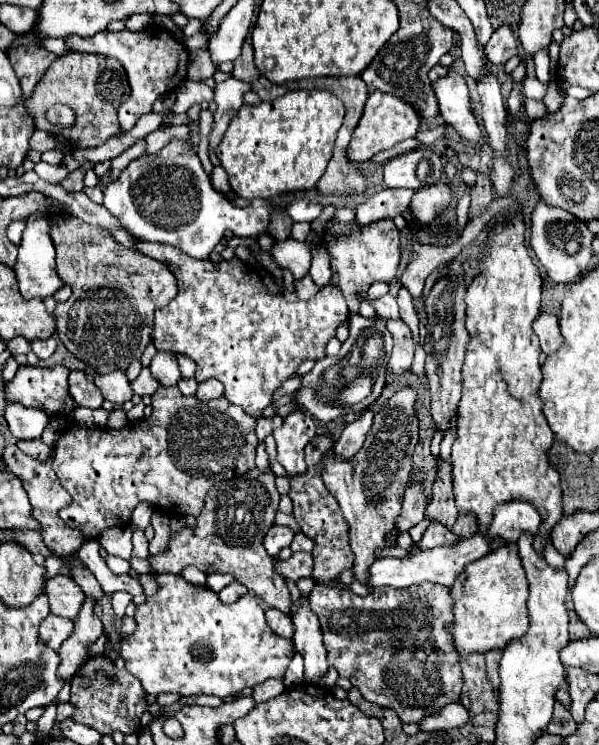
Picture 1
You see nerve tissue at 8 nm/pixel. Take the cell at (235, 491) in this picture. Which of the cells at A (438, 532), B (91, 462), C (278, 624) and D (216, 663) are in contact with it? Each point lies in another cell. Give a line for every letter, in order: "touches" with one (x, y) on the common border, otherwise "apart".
A: apart
B: touches (220, 481)
C: touches (281, 611)
D: touches (166, 572)

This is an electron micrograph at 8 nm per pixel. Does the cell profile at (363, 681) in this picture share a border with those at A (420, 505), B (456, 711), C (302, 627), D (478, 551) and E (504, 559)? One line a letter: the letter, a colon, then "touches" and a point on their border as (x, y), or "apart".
A: apart
B: touches (437, 710)
C: touches (319, 625)
D: touches (412, 584)
E: touches (451, 624)

